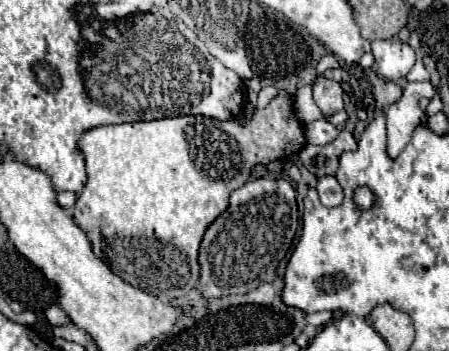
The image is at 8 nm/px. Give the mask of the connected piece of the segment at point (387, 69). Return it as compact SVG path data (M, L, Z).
M393 38L393 40L373 40L371 52L375 56L375 64L381 76L389 76L389 80L399 80L407 76L407 72L415 64L415 52L409 44Z

